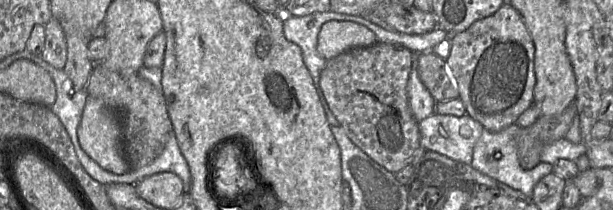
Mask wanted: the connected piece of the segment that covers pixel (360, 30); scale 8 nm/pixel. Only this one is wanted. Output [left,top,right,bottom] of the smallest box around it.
[317,20,376,61]

